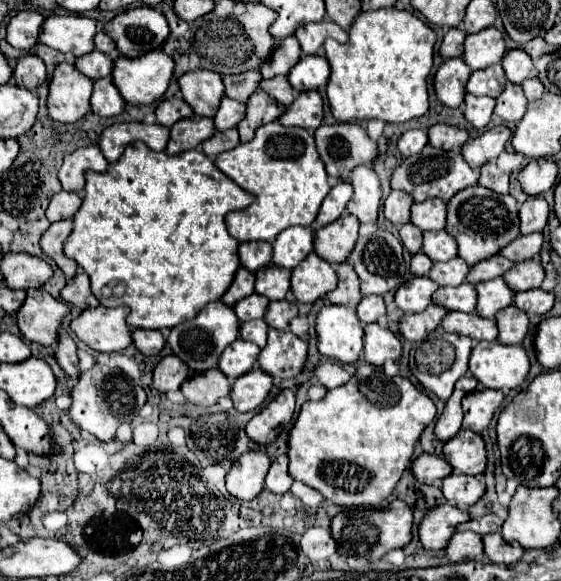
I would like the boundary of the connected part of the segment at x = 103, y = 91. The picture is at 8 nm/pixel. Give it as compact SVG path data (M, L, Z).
M110 77L94 81L90 107L92 107L92 113L102 115L102 117L112 117L124 111L124 99L120 97Z

